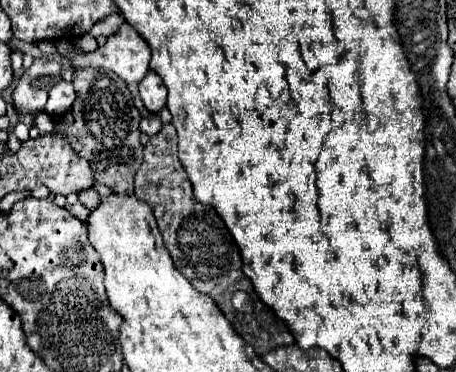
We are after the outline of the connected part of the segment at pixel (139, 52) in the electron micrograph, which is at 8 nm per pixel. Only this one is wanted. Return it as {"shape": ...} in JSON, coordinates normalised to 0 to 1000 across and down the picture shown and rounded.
{"shape":[[[276,59],[263,70],[263,81],[259,81],[254,91],[237,97],[237,113],[232,113],[228,124],[219,124],[211,140],[193,140],[189,151],[167,145],[167,140],[158,134],[158,124],[154,124],[149,108],[132,108],[132,113],[123,113],[123,134],[127,134],[132,151],[149,156],[154,172],[158,172],[162,183],[202,177],[202,183],[219,183],[219,188],[241,188],[241,194],[259,199],[276,226],[289,226],[289,220],[303,226],[303,220],[325,199],[329,129],[325,129],[325,118],[316,113],[316,102],[311,102],[298,81],[289,81],[289,70],[276,65]]]}

